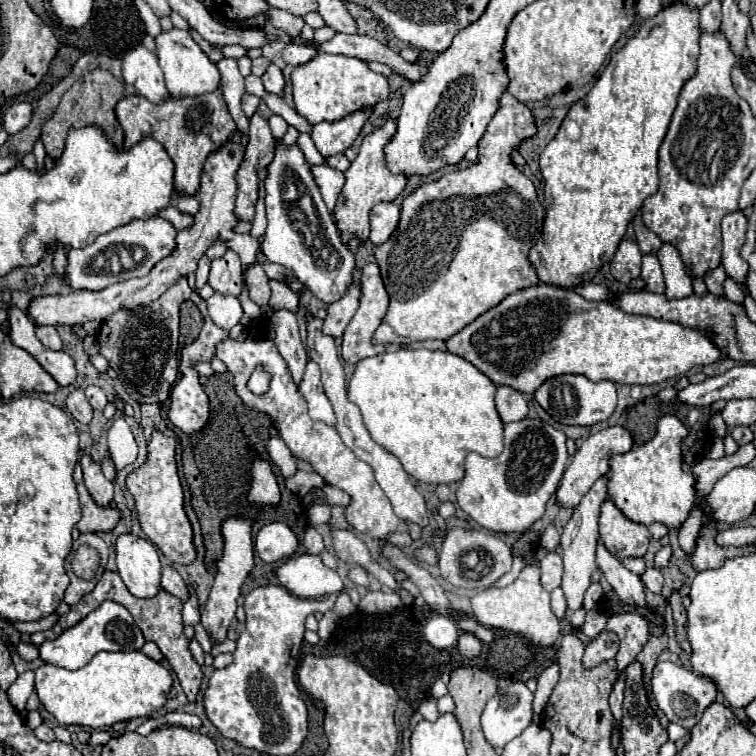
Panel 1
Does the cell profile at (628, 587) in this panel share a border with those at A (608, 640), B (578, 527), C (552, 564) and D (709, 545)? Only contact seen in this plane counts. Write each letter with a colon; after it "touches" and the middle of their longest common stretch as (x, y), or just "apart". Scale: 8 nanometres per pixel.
A: apart
B: touches (595, 553)
C: apart
D: apart

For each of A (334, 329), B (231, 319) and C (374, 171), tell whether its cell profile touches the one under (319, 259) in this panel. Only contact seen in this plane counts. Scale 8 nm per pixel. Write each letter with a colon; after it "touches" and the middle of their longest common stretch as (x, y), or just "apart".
A: touches (346, 290)
B: apart
C: touches (338, 231)

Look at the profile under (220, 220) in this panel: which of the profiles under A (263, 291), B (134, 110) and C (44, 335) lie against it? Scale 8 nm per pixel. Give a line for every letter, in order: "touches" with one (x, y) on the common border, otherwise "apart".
A: touches (250, 266)
B: touches (204, 162)
C: touches (46, 324)

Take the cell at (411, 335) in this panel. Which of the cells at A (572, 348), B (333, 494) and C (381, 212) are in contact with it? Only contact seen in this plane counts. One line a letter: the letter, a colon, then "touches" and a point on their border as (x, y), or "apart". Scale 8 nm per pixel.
A: touches (490, 308)
B: apart
C: touches (394, 228)

